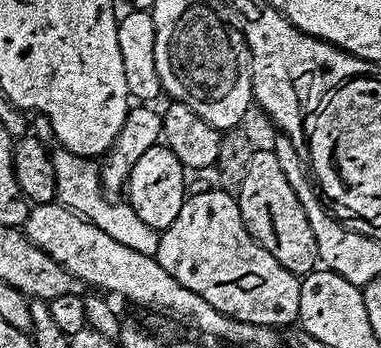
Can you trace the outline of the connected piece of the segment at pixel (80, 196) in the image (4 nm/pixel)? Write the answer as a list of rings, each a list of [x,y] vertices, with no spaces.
[[[62,148],[52,149],[51,159],[57,172],[55,197],[60,204],[77,212],[82,218],[89,219],[94,226],[101,228],[101,232],[113,236],[113,240],[126,244],[128,248],[133,248],[133,252],[145,252],[154,256],[159,248],[160,231],[145,224],[127,200],[115,202],[119,200],[113,200],[112,195],[103,189],[101,166],[96,159],[77,156],[77,152],[69,152]]]

